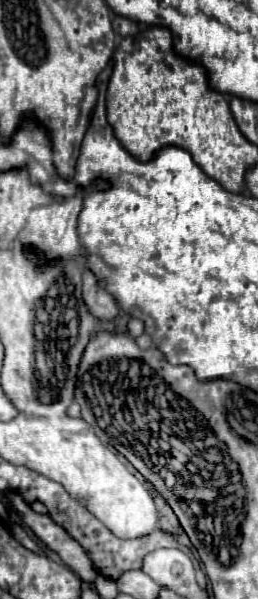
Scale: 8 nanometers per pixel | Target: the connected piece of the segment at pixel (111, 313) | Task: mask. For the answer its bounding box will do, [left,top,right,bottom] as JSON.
[83,267,119,319]

